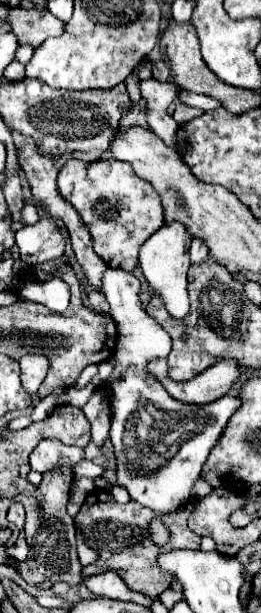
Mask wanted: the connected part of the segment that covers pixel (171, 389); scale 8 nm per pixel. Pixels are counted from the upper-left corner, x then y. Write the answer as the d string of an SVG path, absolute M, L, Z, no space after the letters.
M166 359L151 361L148 370L158 376L158 380L172 398L184 404L208 404L212 400L218 400L232 388L232 384L240 376L240 366L234 360L216 362L212 368L204 370L188 382L174 382L168 378Z

